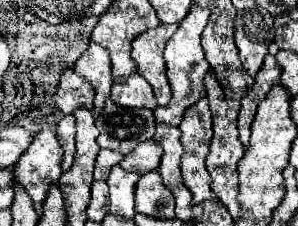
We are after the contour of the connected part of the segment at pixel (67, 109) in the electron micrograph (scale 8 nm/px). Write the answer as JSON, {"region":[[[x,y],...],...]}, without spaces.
{"region":[[[67,69],[61,75],[55,103],[65,115],[73,113],[73,109],[77,109],[81,105],[85,105],[87,109],[93,111],[93,97],[95,97],[93,85],[85,77],[77,75],[73,69]]]}

